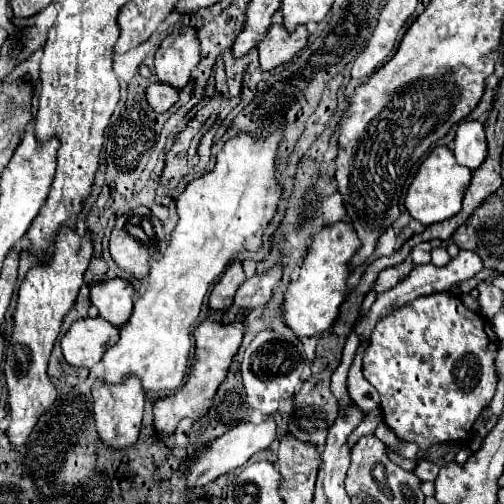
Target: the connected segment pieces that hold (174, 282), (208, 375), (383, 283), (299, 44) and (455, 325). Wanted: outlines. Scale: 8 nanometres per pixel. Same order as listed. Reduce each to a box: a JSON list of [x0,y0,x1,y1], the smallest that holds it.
[[102,131,282,393],[154,315,244,435],[374,261,414,293],[258,25,308,71],[364,293,498,461]]

